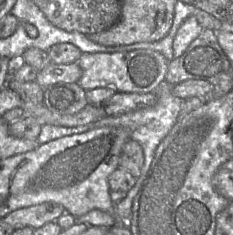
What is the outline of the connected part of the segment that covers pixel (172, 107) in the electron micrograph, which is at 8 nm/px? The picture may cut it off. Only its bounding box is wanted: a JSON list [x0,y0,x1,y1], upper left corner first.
[37,80,213,165]

